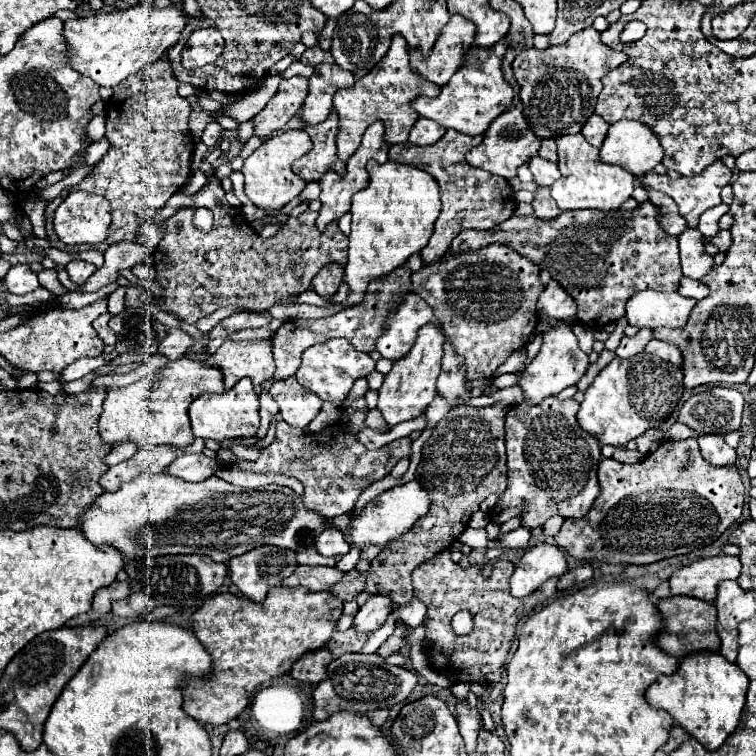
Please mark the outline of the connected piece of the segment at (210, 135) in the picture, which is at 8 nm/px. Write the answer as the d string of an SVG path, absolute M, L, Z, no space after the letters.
M209 123L209 125L205 127L201 139L203 139L203 143L205 143L207 147L215 145L215 143L221 139L221 125L219 125L219 123Z

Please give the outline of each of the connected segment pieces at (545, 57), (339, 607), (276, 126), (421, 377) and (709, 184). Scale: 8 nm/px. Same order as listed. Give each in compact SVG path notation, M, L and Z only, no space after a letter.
M593 27L573 35L563 45L539 51L535 47L523 49L511 63L513 77L519 85L519 99L523 115L531 129L541 139L555 139L557 135L581 133L587 119L595 113L595 103L601 93L601 79L625 61L623 53L613 51L601 43L599 31Z
M273 587L263 603L219 593L191 617L197 639L213 657L213 677L191 677L183 689L183 711L199 723L225 725L249 705L253 691L275 677L287 675L301 655L327 647L343 613L343 601L331 591Z
M291 77L283 79L279 85L279 91L273 95L273 99L265 105L261 113L253 117L255 121L255 135L259 139L269 139L275 131L283 129L285 123L299 111L307 97L309 81L305 77Z
M435 325L421 327L413 349L403 359L393 363L391 373L385 375L385 381L379 389L377 409L381 411L389 429L401 421L409 421L409 419L423 415L425 409L431 405L431 401L435 397L435 381L441 373L441 359L443 359L443 335L441 335L441 331Z
M717 159L713 165L709 165L701 175L697 177L679 177L679 179L671 179L669 175L657 175L655 171L645 173L645 177L641 181L637 181L641 187L645 189L653 189L653 191L663 191L665 195L669 195L671 199L675 199L675 203L679 205L681 215L685 217L685 221L689 223L689 227L697 227L699 217L703 211L707 211L709 207L715 207L721 203L721 189L729 183L731 179L731 171L721 163L721 159Z

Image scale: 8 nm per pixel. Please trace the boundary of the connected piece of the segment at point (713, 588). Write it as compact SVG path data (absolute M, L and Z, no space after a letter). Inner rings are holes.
M717 555L717 557L695 561L675 571L669 579L669 585L673 595L715 601L719 583L723 579L737 579L739 573L741 573L741 561L737 557Z

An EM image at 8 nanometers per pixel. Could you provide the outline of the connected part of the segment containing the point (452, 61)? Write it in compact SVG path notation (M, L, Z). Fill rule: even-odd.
M453 15L451 21L441 29L435 47L427 57L423 57L419 51L409 51L411 55L411 67L415 73L421 73L423 79L443 87L449 83L457 67L465 61L467 49L473 47L475 39L475 27L469 23L469 19L461 15Z

